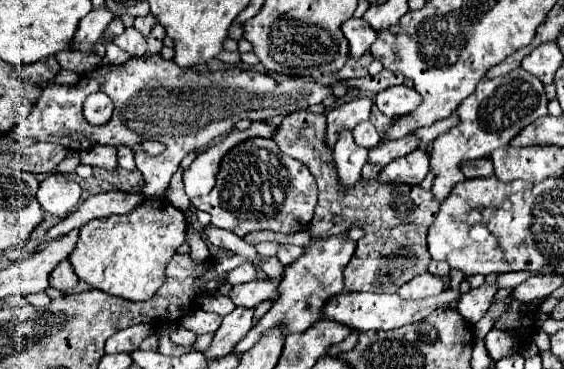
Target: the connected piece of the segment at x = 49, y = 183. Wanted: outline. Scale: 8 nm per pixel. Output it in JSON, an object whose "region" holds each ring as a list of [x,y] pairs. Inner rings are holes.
{"region":[[[51,173],[47,175],[45,181],[41,181],[37,199],[41,207],[53,215],[65,217],[81,197],[81,185],[73,183],[69,177],[61,173]]]}

